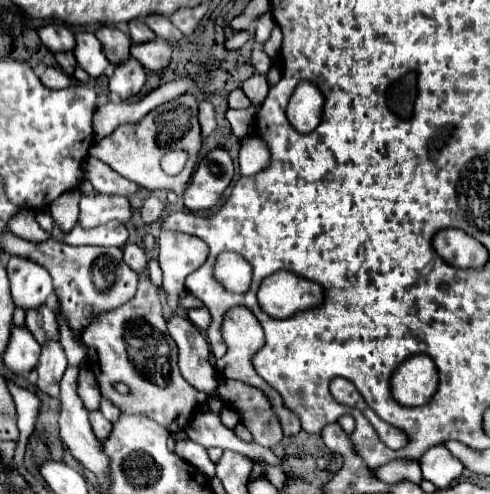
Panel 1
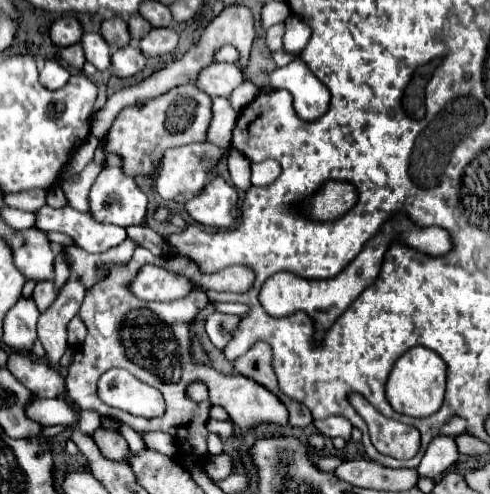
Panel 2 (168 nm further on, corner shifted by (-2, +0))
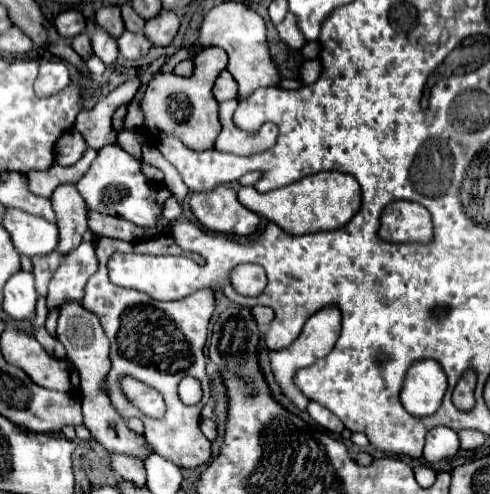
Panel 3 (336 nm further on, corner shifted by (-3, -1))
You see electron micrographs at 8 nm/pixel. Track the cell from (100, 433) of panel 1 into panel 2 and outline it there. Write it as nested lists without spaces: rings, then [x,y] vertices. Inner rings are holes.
[[[98,427],[96,433],[94,433],[94,443],[98,445],[100,453],[102,453],[106,459],[110,459],[110,461],[124,461],[124,463],[128,461],[130,449],[128,449],[126,439],[124,439],[120,433]]]

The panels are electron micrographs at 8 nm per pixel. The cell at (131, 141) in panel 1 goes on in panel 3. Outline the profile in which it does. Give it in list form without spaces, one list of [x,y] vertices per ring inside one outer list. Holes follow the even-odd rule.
[[[205,48],[195,58],[195,72],[191,78],[181,78],[177,74],[157,74],[149,80],[145,96],[141,98],[141,110],[145,116],[147,132],[161,132],[161,136],[175,136],[191,150],[207,150],[215,144],[221,132],[217,100],[211,94],[215,78],[227,68],[227,54],[223,48]]]

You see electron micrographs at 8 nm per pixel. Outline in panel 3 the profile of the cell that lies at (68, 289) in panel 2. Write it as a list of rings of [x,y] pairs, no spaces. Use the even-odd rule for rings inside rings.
[[[81,242],[77,250],[63,256],[59,270],[49,284],[47,312],[57,310],[67,302],[81,302],[89,276],[97,270],[97,256],[91,242]]]

